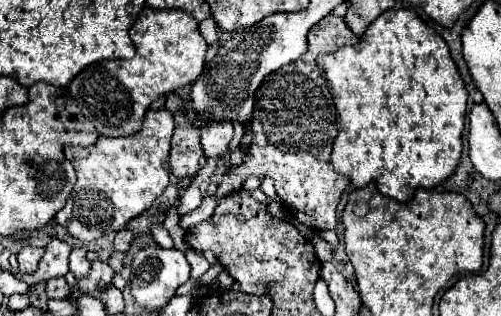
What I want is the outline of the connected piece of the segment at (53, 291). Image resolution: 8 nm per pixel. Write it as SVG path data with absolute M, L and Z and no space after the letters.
M52 277L46 281L46 295L48 299L66 299L72 295L72 291L64 277Z

